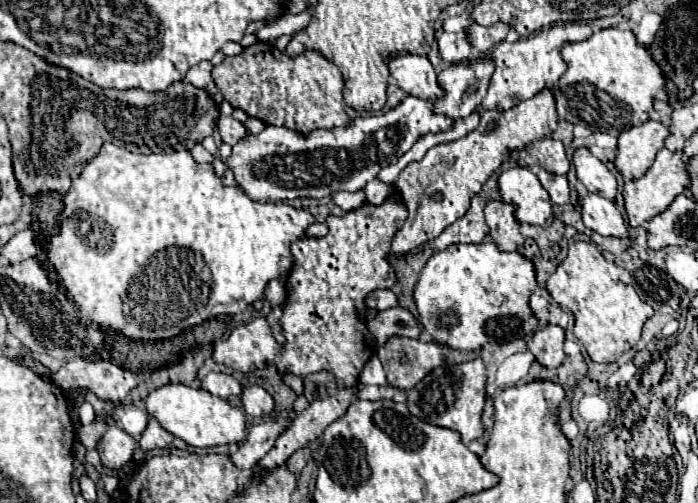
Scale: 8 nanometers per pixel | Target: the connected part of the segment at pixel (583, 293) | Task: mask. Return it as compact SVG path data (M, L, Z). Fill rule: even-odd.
M585 241L571 243L567 259L549 277L547 289L561 307L573 311L575 335L597 363L617 361L625 351L635 347L645 321L653 315L653 309L637 295L633 277L615 263L605 261L599 247Z

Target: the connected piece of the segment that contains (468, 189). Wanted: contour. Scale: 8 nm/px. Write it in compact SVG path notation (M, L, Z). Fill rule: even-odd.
M551 87L543 89L531 99L519 101L519 105L507 109L507 113L487 111L481 113L481 123L477 129L467 133L463 139L441 143L431 147L419 163L409 163L395 183L396 189L409 209L409 217L401 231L393 237L393 253L407 253L421 243L435 239L447 225L455 223L469 209L473 193L483 189L487 177L501 167L509 157L511 149L523 149L531 141L549 137L557 129L557 109L555 95ZM431 193L443 193L443 201L431 201Z

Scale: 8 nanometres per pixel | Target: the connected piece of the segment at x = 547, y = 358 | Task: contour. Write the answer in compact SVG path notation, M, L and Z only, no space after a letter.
M547 325L535 331L533 339L529 341L529 351L541 365L551 369L559 367L565 361L563 343L565 343L565 331L559 325Z

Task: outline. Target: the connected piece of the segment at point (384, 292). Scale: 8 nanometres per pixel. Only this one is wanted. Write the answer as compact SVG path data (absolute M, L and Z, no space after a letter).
M377 289L367 295L367 307L373 307L377 311L385 311L395 305L397 305L397 295L391 289Z

